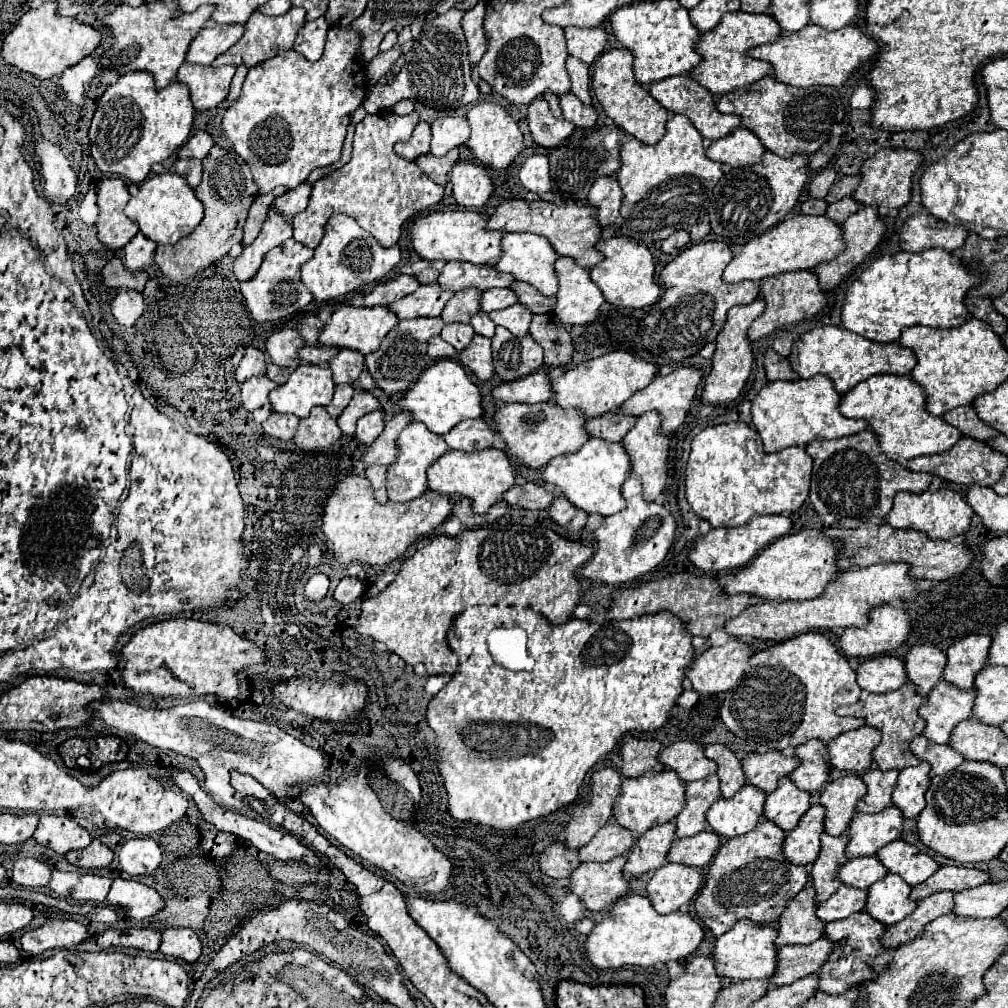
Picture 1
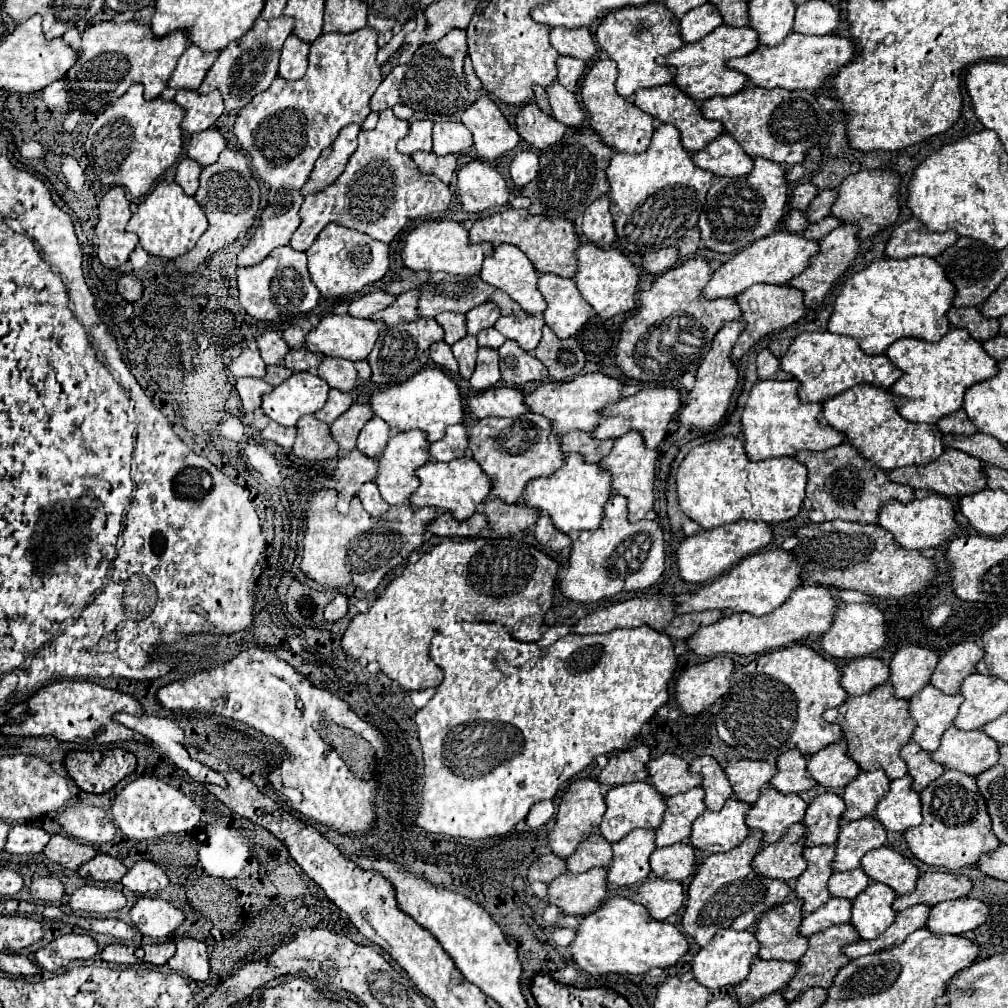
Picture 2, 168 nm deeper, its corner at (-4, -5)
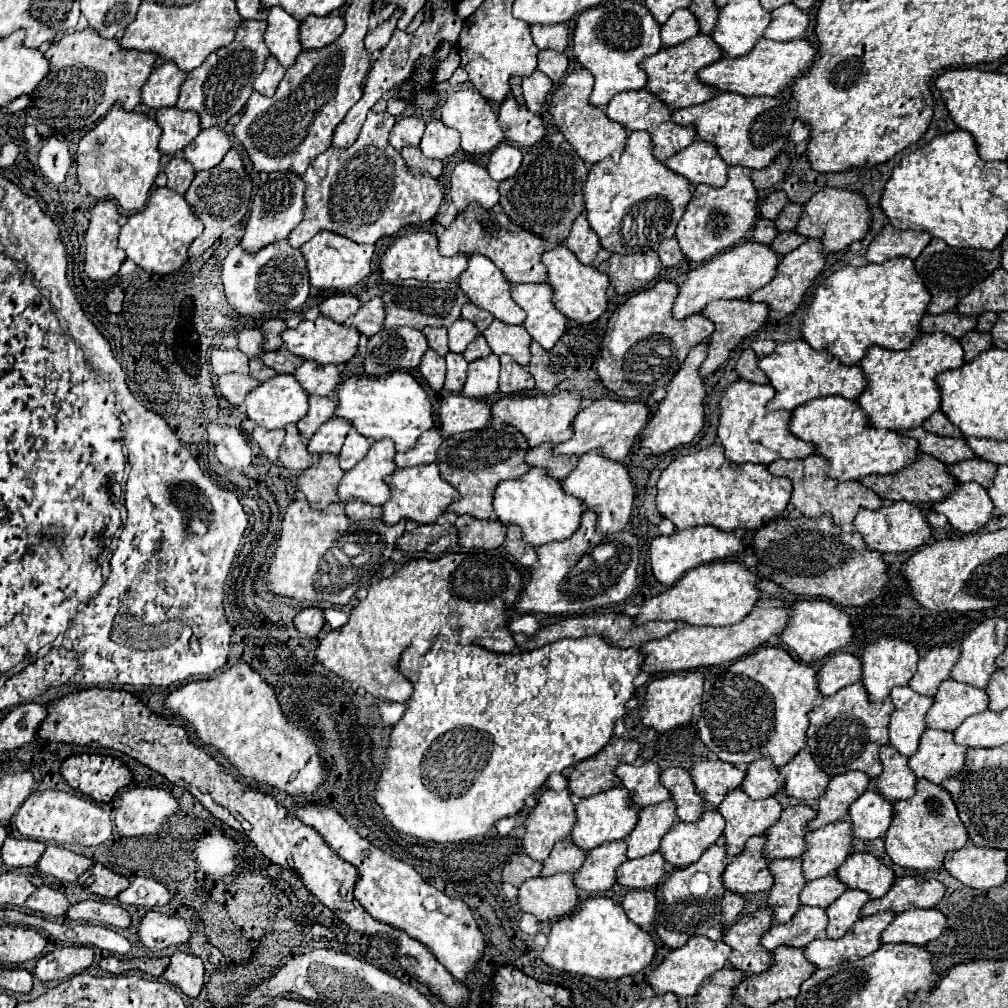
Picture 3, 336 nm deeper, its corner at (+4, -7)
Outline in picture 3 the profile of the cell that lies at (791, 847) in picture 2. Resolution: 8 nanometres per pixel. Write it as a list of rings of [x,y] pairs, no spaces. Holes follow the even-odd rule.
[[[764,835],[748,839],[744,851],[736,855],[722,873],[722,883],[732,893],[760,893],[772,887],[772,875],[768,873],[768,861],[760,855],[760,845],[764,845]]]

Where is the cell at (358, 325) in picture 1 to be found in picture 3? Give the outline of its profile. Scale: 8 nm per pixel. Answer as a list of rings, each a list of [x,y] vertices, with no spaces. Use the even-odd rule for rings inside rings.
[[[318,317],[314,321],[300,321],[300,325],[296,329],[284,329],[280,333],[282,341],[284,341],[284,347],[294,353],[294,355],[300,355],[304,359],[312,359],[320,365],[326,365],[326,363],[332,363],[332,365],[340,365],[340,363],[346,363],[354,357],[354,353],[358,351],[358,341],[360,341],[360,333],[356,333],[356,329],[348,329],[340,323],[334,323],[332,319],[328,317]]]

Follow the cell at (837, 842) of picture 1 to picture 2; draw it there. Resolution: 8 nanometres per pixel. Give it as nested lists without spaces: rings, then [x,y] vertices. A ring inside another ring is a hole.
[[[808,847],[804,849],[804,857],[808,859],[808,869],[796,881],[796,895],[804,901],[804,913],[814,913],[822,907],[832,895],[828,891],[828,879],[832,877],[832,861],[836,857],[834,847]]]

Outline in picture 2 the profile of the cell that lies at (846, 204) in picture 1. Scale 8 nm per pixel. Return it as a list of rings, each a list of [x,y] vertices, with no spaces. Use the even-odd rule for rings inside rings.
[[[828,215],[826,219],[822,219],[822,221],[818,221],[818,223],[812,223],[812,225],[808,227],[808,231],[802,233],[802,235],[806,235],[808,239],[816,239],[816,241],[820,241],[820,239],[824,239],[832,229],[836,229],[838,225],[842,225],[842,221],[840,221],[838,217]]]

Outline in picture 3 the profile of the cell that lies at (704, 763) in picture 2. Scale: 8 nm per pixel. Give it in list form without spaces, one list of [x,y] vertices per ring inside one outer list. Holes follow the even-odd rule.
[[[670,767],[660,773],[660,783],[672,793],[672,801],[676,803],[676,817],[684,823],[692,823],[702,815],[704,801],[692,787],[692,779],[686,769]]]

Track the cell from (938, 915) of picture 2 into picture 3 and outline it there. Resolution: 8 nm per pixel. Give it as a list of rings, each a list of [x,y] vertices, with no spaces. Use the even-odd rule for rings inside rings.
[[[914,909],[896,915],[880,935],[880,941],[924,945],[926,941],[940,937],[942,931],[944,915],[938,909]]]

